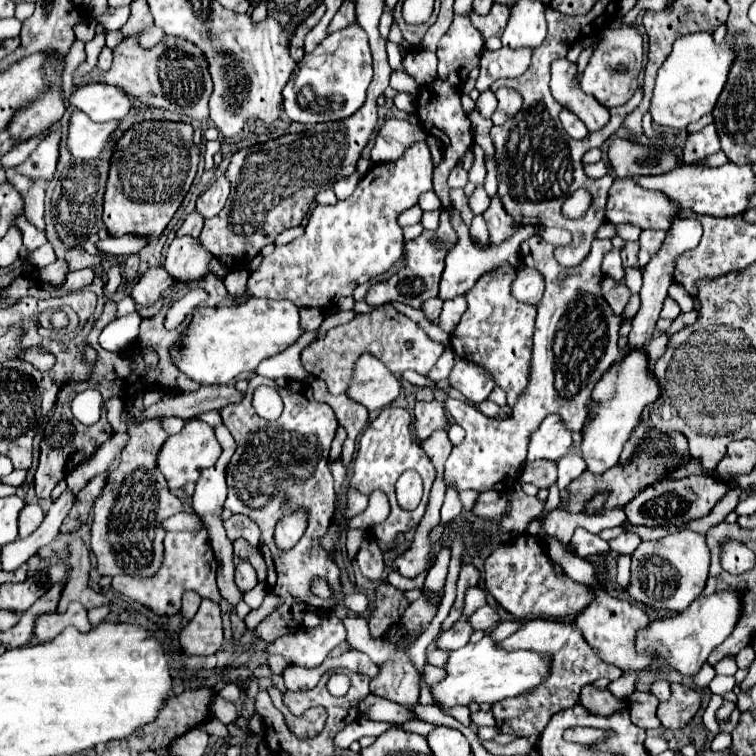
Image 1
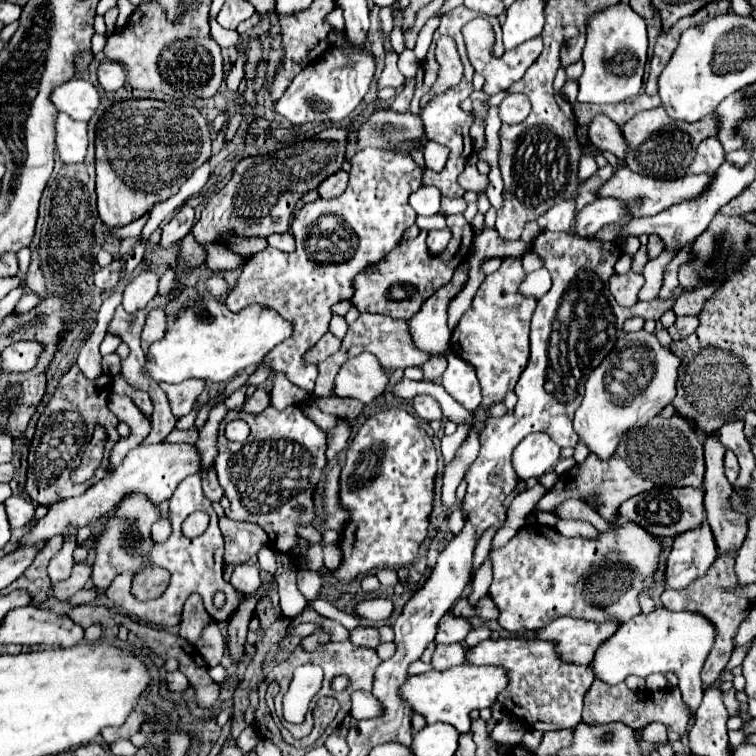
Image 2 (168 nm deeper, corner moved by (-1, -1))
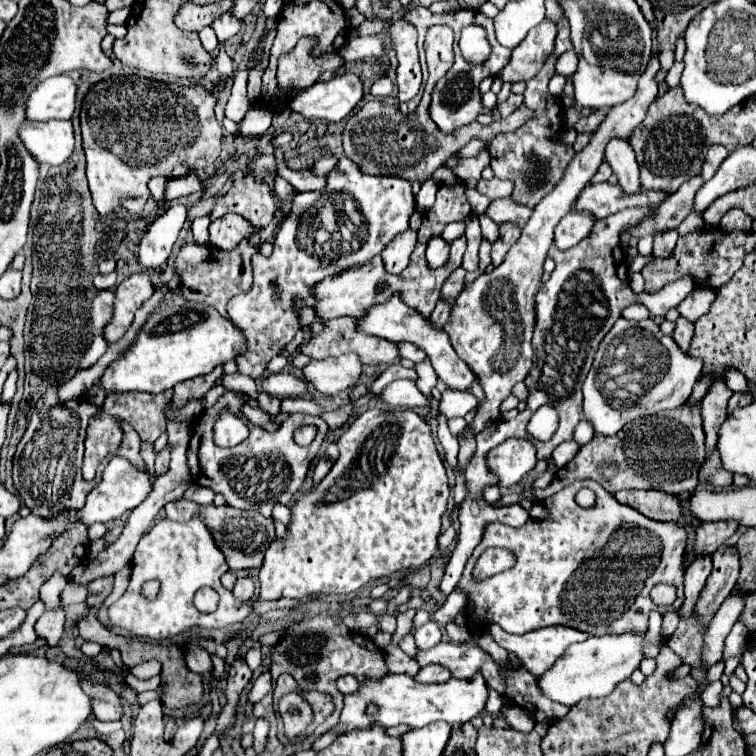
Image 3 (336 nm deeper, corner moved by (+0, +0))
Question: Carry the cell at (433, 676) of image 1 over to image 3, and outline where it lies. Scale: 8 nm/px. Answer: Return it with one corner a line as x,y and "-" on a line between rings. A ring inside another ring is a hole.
388,645
384,651
384,659
386,659
386,667
390,673
406,673
410,677
414,677
418,673
418,665
414,665
412,657
408,657
400,647
396,645

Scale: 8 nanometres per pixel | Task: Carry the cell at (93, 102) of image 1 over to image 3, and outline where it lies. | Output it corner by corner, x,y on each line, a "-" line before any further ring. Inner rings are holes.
68,75
44,79
26,99
28,121
70,119
76,107
76,85

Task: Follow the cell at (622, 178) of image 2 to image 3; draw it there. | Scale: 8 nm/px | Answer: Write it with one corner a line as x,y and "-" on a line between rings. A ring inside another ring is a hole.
596,183
596,185
586,185
582,189
582,193
574,203
574,211
578,213
588,211
594,217
594,221
600,221
626,207
648,207
648,205
656,207
666,197
668,195
664,191
648,191
644,187
634,195
626,195
616,185

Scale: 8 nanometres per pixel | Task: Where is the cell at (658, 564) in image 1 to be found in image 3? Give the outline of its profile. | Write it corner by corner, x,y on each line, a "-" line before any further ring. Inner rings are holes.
712,521
712,523
702,523
696,529
696,553
700,551
716,551
722,543
726,543
736,531
740,523
738,521

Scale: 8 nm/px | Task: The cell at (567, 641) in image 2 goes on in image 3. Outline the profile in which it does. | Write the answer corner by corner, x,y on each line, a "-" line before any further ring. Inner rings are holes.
494,623
488,625
488,633
500,647
516,655
522,667
532,675
542,675
572,643
590,637
588,633
570,627
544,627
526,635
510,635

